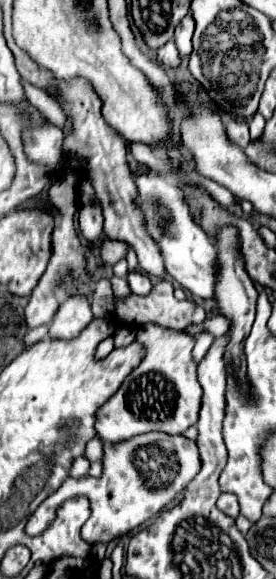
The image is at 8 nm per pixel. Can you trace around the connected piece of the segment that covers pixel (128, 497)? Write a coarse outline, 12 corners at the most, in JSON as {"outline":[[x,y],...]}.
{"outline":[[144,433],[105,443],[102,475],[68,477],[28,519],[90,501],[84,541],[110,543],[164,509],[200,471],[196,443]]}

